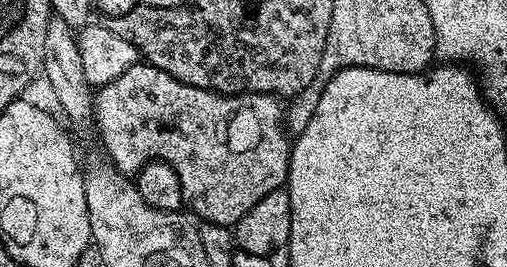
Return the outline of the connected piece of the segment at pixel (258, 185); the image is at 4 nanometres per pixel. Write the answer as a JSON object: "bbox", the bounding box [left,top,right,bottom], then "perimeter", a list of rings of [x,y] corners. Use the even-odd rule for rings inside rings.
{"bbox":[93,62,292,224],"perimeter":[[[145,62],[132,65],[114,81],[97,89],[93,123],[98,124],[98,136],[110,155],[107,156],[109,163],[120,173],[137,174],[151,160],[170,164],[176,170],[176,178],[180,178],[185,207],[199,221],[208,224],[237,224],[264,194],[272,194],[272,190],[285,185],[290,169],[292,140],[286,130],[279,97],[265,96],[263,92],[227,94],[197,88]]]}

